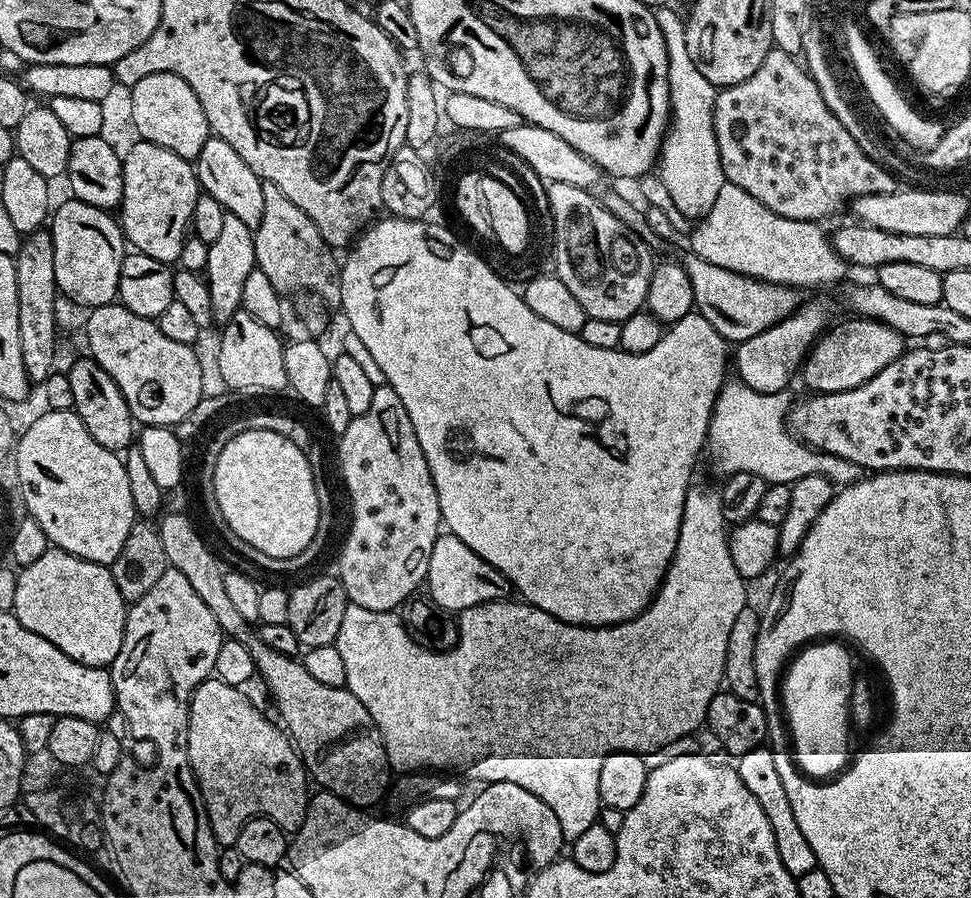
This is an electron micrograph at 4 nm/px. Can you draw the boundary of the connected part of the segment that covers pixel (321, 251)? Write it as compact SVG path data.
M264 182L262 193L262 220L254 231L256 267L262 270L262 274L266 274L266 278L270 278L270 286L274 286L274 290L278 290L281 294L313 292L314 295L321 296L316 298L325 305L326 303L339 305L337 253L328 247L322 234L318 234L318 226L310 222L310 214L294 206L294 202L290 202L290 198L286 198L286 194L278 190L278 186Z

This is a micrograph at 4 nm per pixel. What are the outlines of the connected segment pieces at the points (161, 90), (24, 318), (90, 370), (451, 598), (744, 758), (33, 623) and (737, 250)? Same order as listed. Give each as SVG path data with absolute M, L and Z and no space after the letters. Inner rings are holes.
M169 72L150 74L131 88L130 96L132 96L132 124L136 127L135 135L139 139L154 142L158 146L178 154L183 160L192 162L197 159L203 144L210 137L210 129L206 122L206 114L202 110L202 102L198 102L198 94L194 94L194 90L190 90L190 86L186 86L186 82L182 82L182 78Z
M51 231L27 233L14 259L18 274L18 335L22 345L22 363L26 365L29 381L40 386L52 372L54 354L58 347L58 327L55 322L58 289L54 278L54 242Z
M78 358L67 374L70 378L70 391L74 393L75 414L84 423L94 442L117 454L133 447L134 421L126 398L122 390L118 390L114 378L110 378L110 374L106 374L106 370L91 358Z
M441 534L436 537L434 550L430 550L430 566L428 567L428 579L426 589L432 595L432 600L437 604L437 609L445 613L459 614L467 608L473 608L486 602L495 600L507 600L510 596L508 580L490 562L486 562L462 538L451 534Z
M761 746L742 754L735 761L734 767L746 790L750 790L754 798L758 798L758 806L762 806L766 818L770 818L770 830L774 830L774 846L778 846L778 858L782 858L782 866L786 866L786 870L790 870L790 874L795 877L810 874L810 870L818 866L814 850L810 850L810 842L806 842L794 818L794 809L790 806L786 786L782 786L782 778L778 775L771 747Z
M49 546L46 554L20 568L12 612L26 630L46 638L62 654L86 666L110 666L122 646L126 601L114 586L111 567Z
M726 183L719 191L710 212L691 229L690 248L697 256L706 258L706 262L714 262L714 266L722 266L726 270L734 270L738 274L753 276L759 280L769 280L775 284L801 286L800 284L820 284L823 280L840 280L844 276L846 262L832 249L829 233L824 233L820 228L823 227L819 223L810 220L782 218L782 214L774 214L774 210L762 206L758 198L746 194L746 190Z

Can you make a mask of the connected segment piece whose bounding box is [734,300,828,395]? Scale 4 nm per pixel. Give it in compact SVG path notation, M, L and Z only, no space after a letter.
M805 301L782 322L762 334L741 341L734 350L734 368L738 370L736 374L740 382L750 386L756 393L783 393L794 372L799 371L809 349L823 333L827 316L828 310L820 301Z

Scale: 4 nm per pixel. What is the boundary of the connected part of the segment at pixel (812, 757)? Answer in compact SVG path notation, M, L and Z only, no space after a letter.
M820 640L803 647L792 659L780 687L781 707L789 731L790 750L798 769L809 779L828 780L850 762L851 694L855 677L849 652L836 640Z

